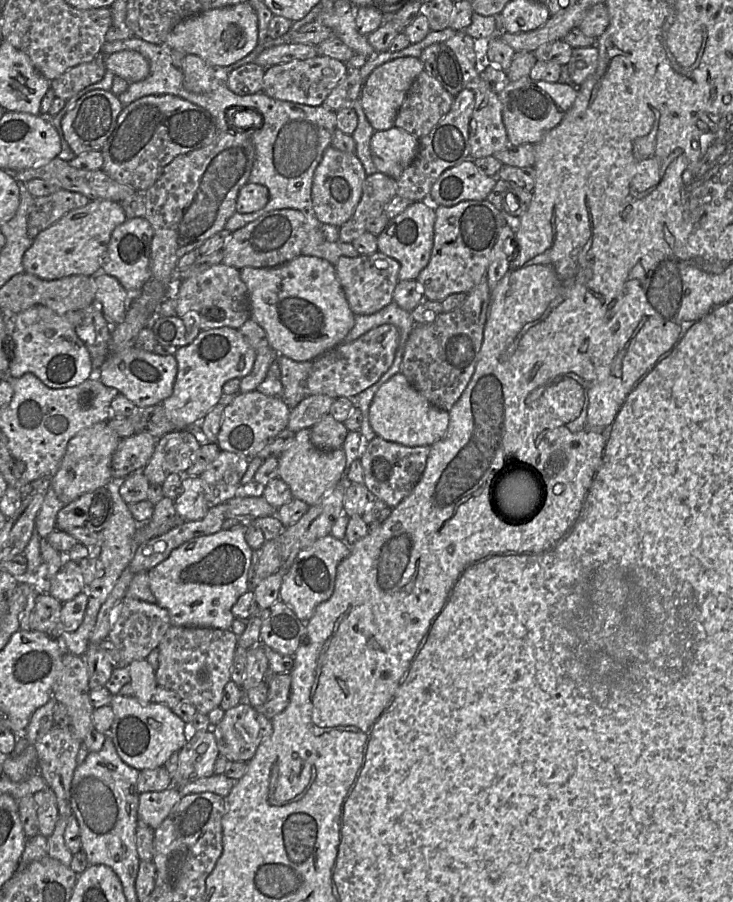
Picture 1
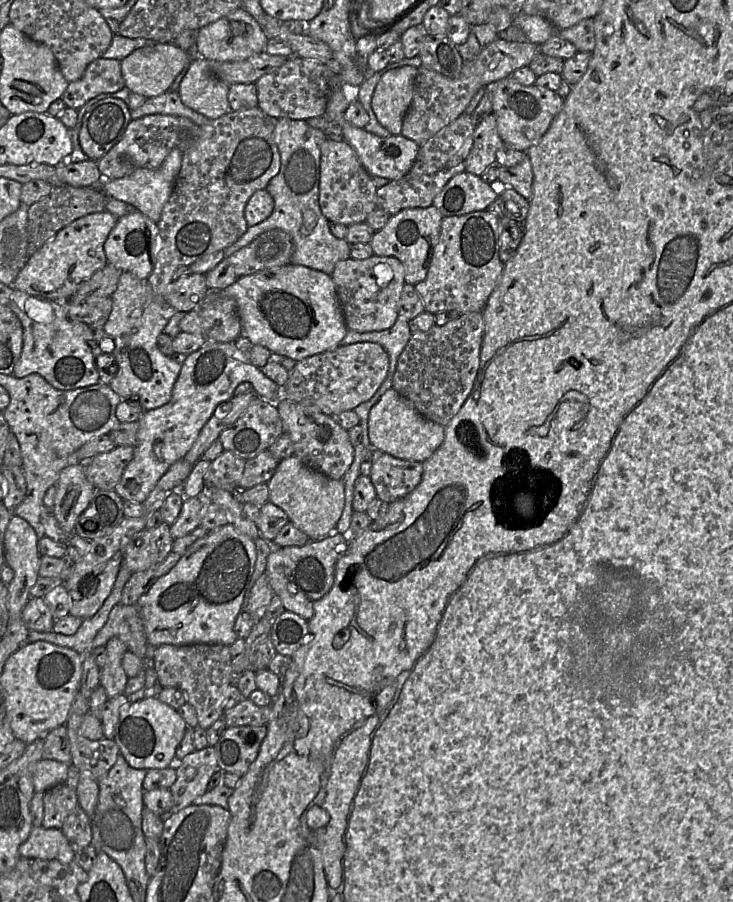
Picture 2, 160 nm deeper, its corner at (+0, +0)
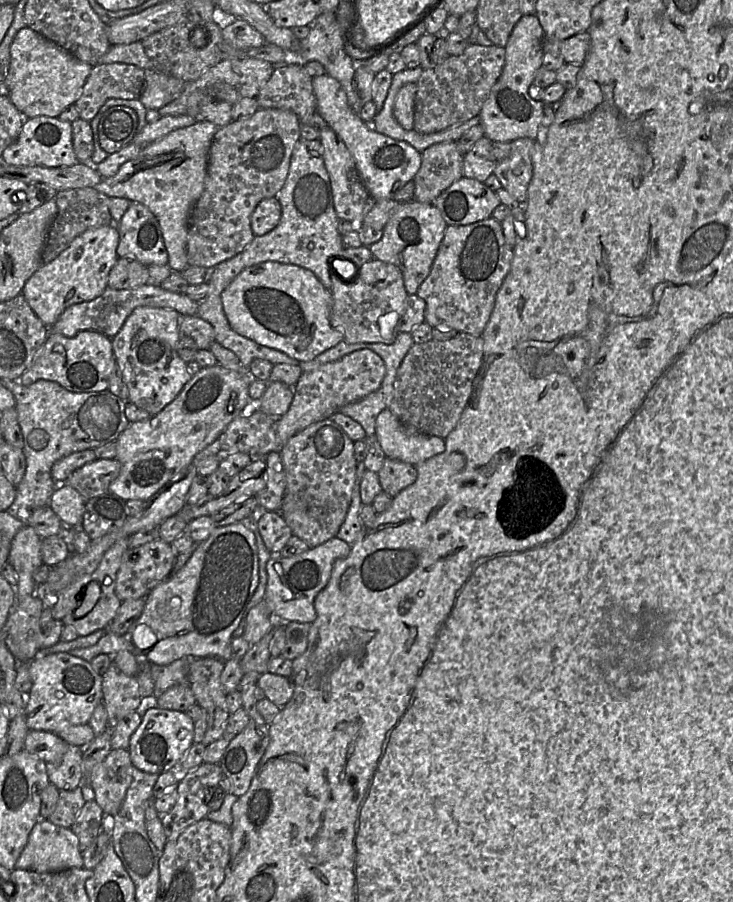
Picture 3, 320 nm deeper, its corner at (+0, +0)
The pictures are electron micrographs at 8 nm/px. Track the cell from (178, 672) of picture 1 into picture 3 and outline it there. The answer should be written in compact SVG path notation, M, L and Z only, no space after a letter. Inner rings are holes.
M215 657L191 659L187 682L196 704L207 712L207 729L202 740L205 746L223 737L229 717L226 694L221 684L225 662Z

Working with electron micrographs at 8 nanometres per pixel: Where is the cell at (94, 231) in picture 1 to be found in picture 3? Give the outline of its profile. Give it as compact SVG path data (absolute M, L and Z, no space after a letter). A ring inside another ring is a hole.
M116 224L89 229L77 236L54 260L43 263L25 282L23 295L42 323L50 328L68 307L92 301L108 288L108 275L118 260Z

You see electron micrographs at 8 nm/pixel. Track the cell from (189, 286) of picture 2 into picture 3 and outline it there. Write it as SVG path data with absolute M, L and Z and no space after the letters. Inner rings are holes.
M143 285L126 290L107 288L102 295L94 300L74 304L65 309L54 325L49 328L49 332L71 338L81 331L94 331L112 339L121 330L126 319L138 307L170 308L182 316L194 316L198 312L199 303L186 294L169 292L161 286Z

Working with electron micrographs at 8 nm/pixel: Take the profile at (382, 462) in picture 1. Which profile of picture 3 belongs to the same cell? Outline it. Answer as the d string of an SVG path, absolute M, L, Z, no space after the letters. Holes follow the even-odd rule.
M386 457L377 473L383 491L394 498L412 485L418 476L416 466Z

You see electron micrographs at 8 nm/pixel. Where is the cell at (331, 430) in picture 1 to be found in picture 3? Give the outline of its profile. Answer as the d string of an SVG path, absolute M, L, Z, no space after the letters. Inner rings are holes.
M332 418L309 425L288 439L280 451L286 491L304 497L311 518L304 529L291 529L310 548L337 537L349 509L356 480L354 442Z

